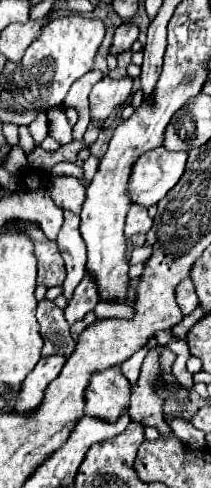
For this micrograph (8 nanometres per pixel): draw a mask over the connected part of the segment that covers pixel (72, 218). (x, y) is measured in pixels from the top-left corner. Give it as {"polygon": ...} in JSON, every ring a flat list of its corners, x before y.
{"polygon":[[64,211,64,225,56,237,56,243,64,257,66,271,68,271,66,281,62,285,66,299,72,297,76,285,82,281,82,277,86,273,86,249,84,249,82,237,80,237,78,225,80,225,80,217,70,211]]}

